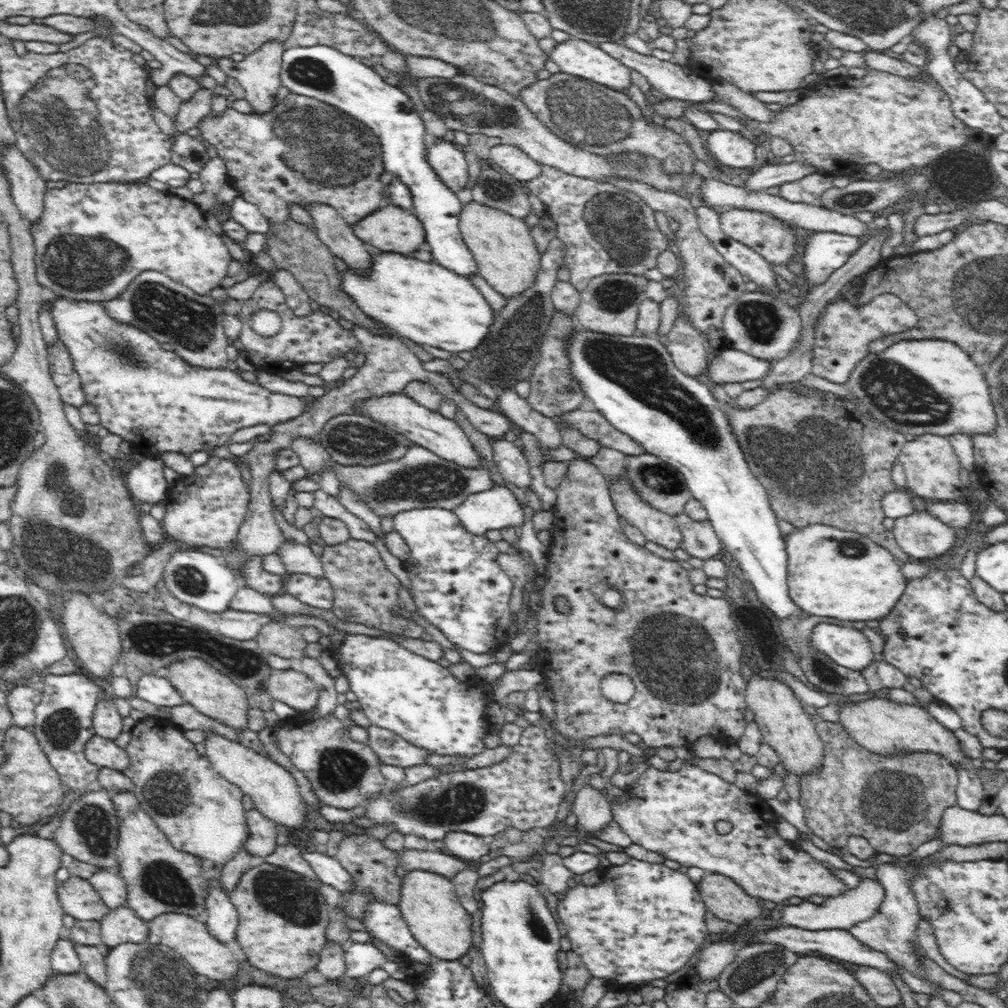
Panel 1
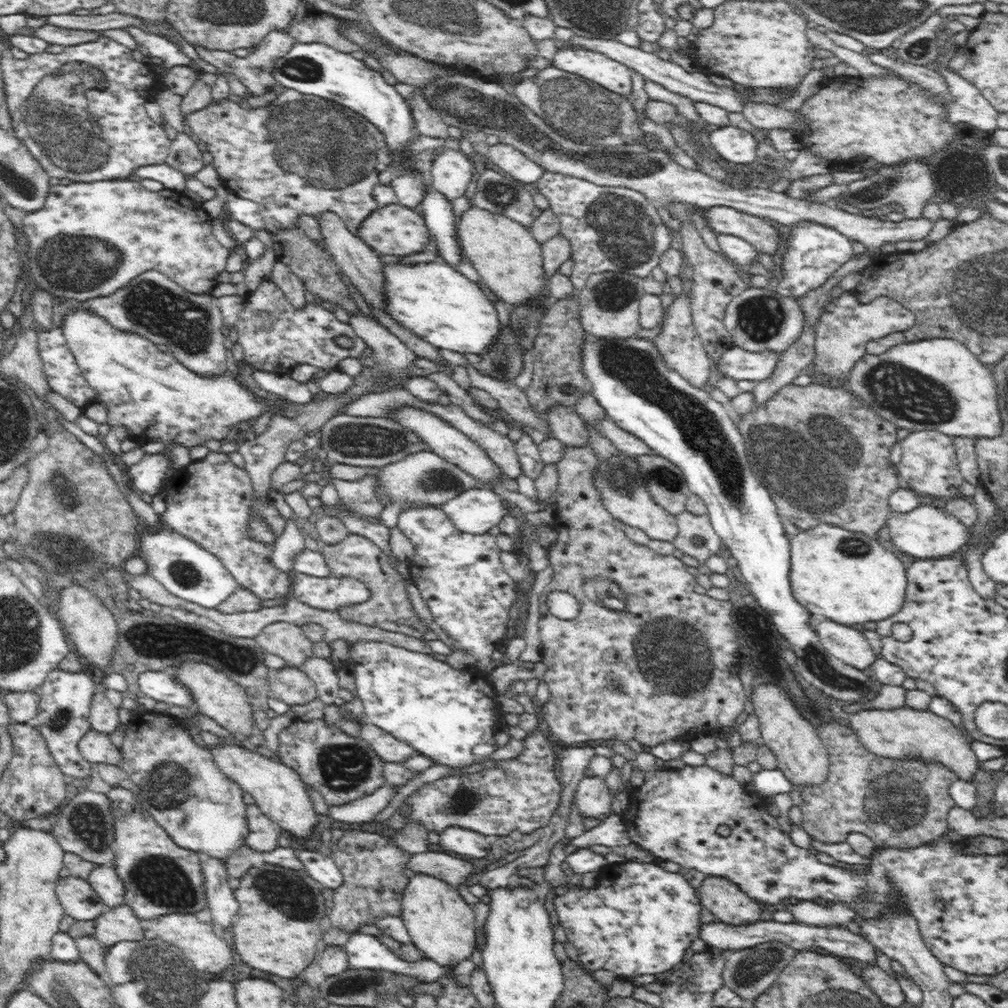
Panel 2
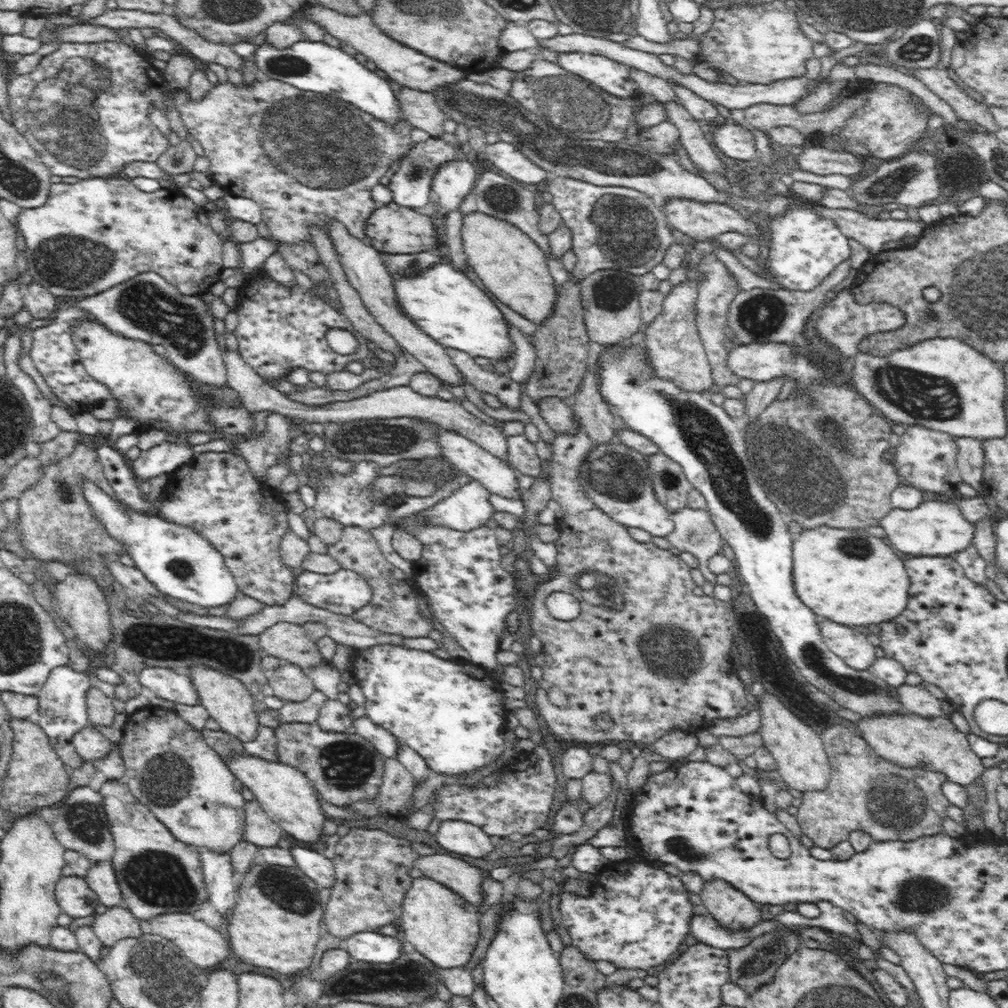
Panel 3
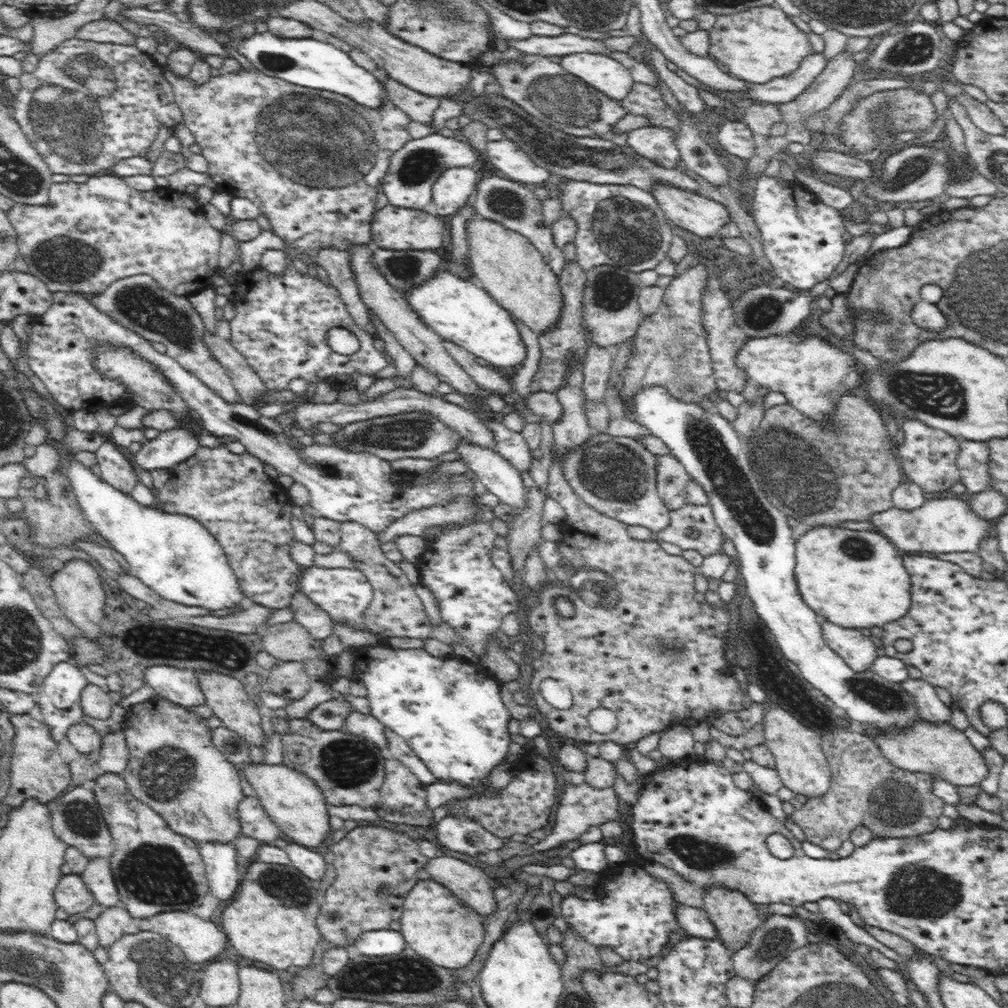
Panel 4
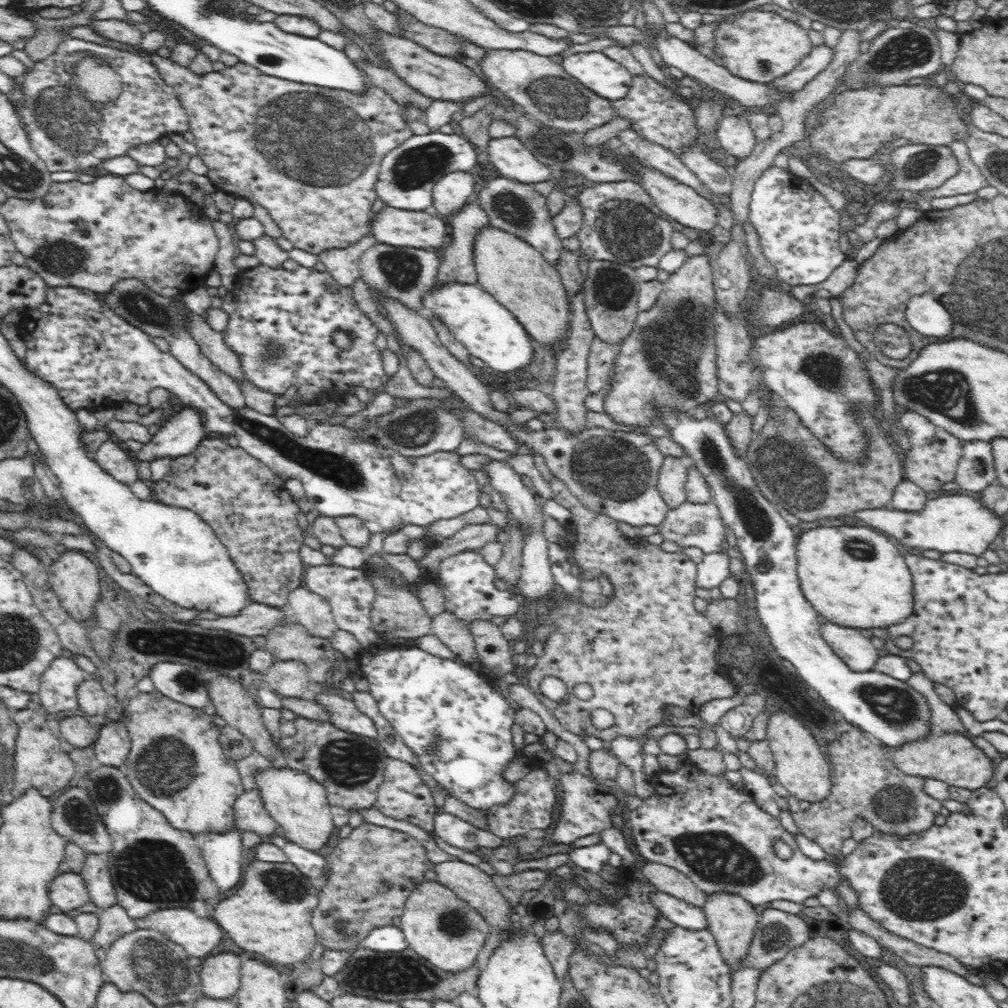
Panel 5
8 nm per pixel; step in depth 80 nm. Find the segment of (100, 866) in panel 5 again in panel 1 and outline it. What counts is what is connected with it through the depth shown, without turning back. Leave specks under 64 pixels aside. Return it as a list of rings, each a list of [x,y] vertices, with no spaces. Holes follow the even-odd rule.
[[[100,868],[87,879],[96,889],[102,901],[111,909],[124,907],[127,896],[127,886],[124,879],[106,868]]]

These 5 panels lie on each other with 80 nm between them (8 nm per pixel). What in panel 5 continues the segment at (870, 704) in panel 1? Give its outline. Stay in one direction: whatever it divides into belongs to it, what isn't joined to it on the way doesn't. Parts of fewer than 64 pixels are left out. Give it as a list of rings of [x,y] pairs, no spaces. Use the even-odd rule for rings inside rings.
[[[930,734],[924,740],[908,742],[896,748],[890,747],[890,752],[894,756],[893,764],[906,774],[941,780],[950,786],[966,788],[971,792],[986,786],[995,776],[996,762],[962,734]]]

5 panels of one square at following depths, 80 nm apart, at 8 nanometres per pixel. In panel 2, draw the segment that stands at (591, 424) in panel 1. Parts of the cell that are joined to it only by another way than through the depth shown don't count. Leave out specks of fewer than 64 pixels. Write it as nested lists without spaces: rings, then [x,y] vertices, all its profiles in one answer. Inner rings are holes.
[[[610,418],[602,419],[599,422],[599,430],[601,430],[603,435],[609,438],[619,452],[623,452],[623,454],[634,457],[657,454],[657,452],[652,450],[643,440],[630,434],[627,430],[616,426],[616,423],[612,422]]]

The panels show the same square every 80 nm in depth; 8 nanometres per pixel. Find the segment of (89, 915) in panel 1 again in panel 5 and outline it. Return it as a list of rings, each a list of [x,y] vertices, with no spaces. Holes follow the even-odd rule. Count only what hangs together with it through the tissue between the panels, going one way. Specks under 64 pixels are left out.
[[[72,871],[52,878],[51,885],[48,886],[48,897],[51,904],[55,904],[63,912],[90,902],[84,879]]]

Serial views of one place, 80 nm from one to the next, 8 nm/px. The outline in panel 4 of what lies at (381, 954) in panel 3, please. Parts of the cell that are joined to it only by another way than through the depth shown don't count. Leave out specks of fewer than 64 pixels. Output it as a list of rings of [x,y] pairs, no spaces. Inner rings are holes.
[[[371,929],[364,931],[355,941],[349,943],[349,949],[355,954],[368,956],[392,956],[405,949],[405,938],[398,930]]]

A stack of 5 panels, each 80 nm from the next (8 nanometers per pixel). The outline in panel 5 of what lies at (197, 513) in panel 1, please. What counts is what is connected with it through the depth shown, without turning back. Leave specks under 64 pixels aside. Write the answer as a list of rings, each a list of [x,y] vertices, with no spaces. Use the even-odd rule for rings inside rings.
[[[207,435],[200,440],[194,452],[173,458],[169,472],[162,479],[145,480],[145,483],[156,500],[192,510],[208,523],[229,552],[237,570],[244,576],[252,601],[281,609],[286,605],[289,594],[304,585],[304,566],[300,554],[300,547],[304,545],[304,530],[298,525],[298,514],[306,506],[286,490],[280,475],[239,445],[232,446],[226,439]]]

